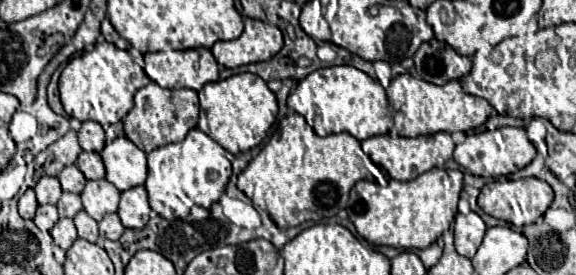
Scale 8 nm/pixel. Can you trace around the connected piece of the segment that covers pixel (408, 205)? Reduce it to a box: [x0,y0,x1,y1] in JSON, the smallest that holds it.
[348,169,462,249]

